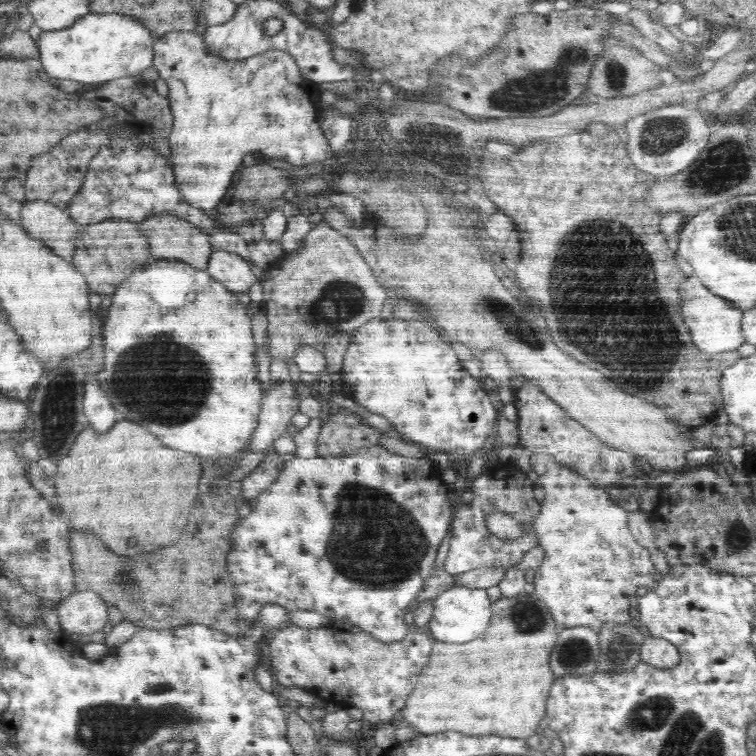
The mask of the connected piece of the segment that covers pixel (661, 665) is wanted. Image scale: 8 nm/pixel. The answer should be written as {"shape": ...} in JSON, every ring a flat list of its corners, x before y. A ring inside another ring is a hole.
{"shape":[[646,636,640,646,640,660,658,669,669,669,679,664,680,653,670,641]]}

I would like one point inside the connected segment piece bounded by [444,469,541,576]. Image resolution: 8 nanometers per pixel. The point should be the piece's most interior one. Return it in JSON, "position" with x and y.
{"position":[471,546]}

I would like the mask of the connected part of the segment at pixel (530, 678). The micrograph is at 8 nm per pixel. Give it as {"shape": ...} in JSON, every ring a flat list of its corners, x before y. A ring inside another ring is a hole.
{"shape":[[522,592,513,597,500,597,491,604,494,614,486,630,472,642,448,644,436,641,429,662,419,673,414,692,408,695,402,718,420,734,438,734,456,730,466,736,502,734,512,738,528,738,546,716,546,701,556,680,550,672,550,653,559,629,547,606,538,598]]}

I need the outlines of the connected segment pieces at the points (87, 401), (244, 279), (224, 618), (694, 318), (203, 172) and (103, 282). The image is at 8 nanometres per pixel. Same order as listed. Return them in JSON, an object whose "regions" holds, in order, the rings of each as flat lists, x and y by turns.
{"regions":[[[98,382,86,384,83,394,83,412,90,420,92,430,98,434,108,432,120,420,120,414,112,408,110,400,106,398]],[[212,250,206,270,210,276,232,292,249,292,258,278,252,273,252,264,232,252]],[[204,493,198,495,197,502,191,507,190,524,188,524,186,536,182,534,182,540,174,542,174,546,156,550,154,552,156,556,154,554,148,554,142,558,118,556,111,550,106,550,106,546,98,536,71,529,70,551,72,551,74,579,76,579,74,593,85,590,94,591,100,595,107,606,119,608,124,620,132,621,138,629,173,629,186,623,198,623,236,637,248,635,253,623,244,622,237,615,235,598,238,594,231,583,227,562,231,542,229,536,238,521,237,504,237,500,228,493,220,494,220,496]],[[696,275,686,278,678,291,681,294,681,313,685,325,690,331,693,343,706,358,728,350,738,350,744,344,745,338,741,327,742,309,732,306,726,298,712,292]],[[196,31,168,32,164,36,155,37,153,47,152,66,170,88,167,100,172,111,173,125,168,131,168,141,174,181,190,206,203,211,215,209,226,196,234,180,234,172,244,168,244,157,248,152,257,152,264,158,282,158,299,168,336,158,337,153,332,151,317,120,321,103,319,91,311,87,302,76,297,62,289,52,270,49,245,60,226,60,210,54,205,47,203,35]],[[106,219,89,225,79,225,76,237,76,250,70,261,86,280,90,290,98,295,112,297,120,283,142,264,151,262,146,235,139,230,137,223,122,219]]]}

